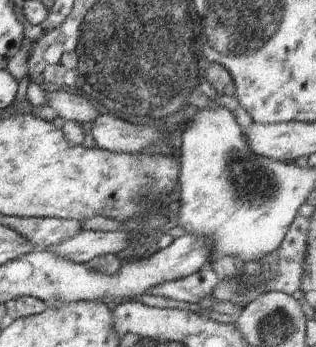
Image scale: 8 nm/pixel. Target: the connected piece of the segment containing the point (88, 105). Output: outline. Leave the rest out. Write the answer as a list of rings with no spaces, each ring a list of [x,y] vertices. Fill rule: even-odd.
[[[66,89],[46,92],[44,105],[53,108],[57,116],[61,116],[66,121],[90,122],[99,115],[95,103],[84,95]]]

